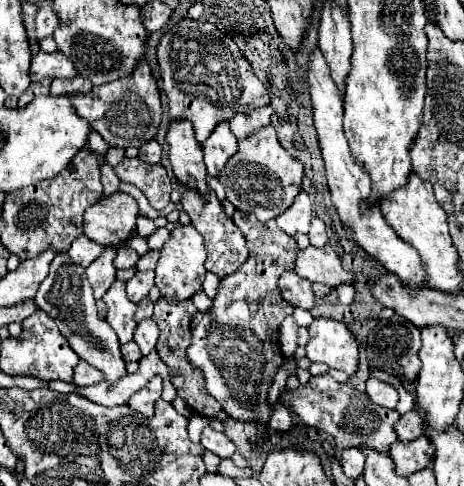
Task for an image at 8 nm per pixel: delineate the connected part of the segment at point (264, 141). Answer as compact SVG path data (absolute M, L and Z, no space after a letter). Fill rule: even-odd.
M268 125L260 133L240 141L240 151L226 163L220 183L226 187L226 199L234 207L256 213L258 221L268 221L276 219L294 203L296 195L302 191L302 177L302 163L278 143L274 127Z

